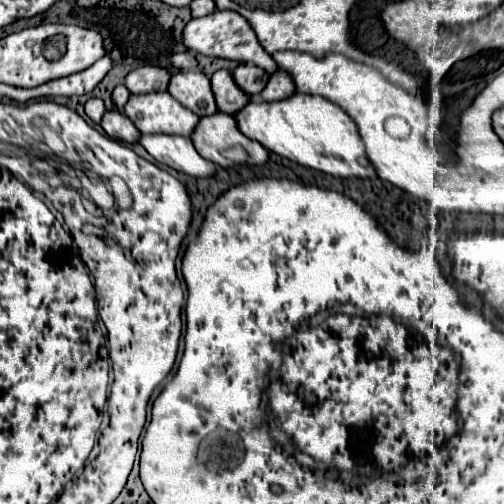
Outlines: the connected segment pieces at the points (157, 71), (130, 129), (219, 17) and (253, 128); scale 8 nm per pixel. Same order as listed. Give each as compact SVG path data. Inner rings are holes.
M141 66L125 76L125 86L131 94L165 92L171 74L159 66Z
M111 110L105 112L103 120L101 120L101 128L105 130L105 134L113 140L121 140L125 144L133 144L139 140L139 130L133 126L133 122L119 110Z
M215 10L213 14L209 14L205 18L191 20L183 30L183 42L185 42L185 48L189 52L225 58L225 60L235 60L235 62L245 62L245 64L255 64L255 66L267 70L269 76L277 72L277 64L257 42L257 36L253 34L253 28L249 26L249 22L243 16L239 16L237 12Z
M293 94L281 102L263 102L251 100L249 106L233 114L237 128L251 138L263 144L267 150L285 156L301 166L333 174L339 178L373 178L375 170L365 158L363 140L357 134L355 122L333 102L327 102L319 96Z

